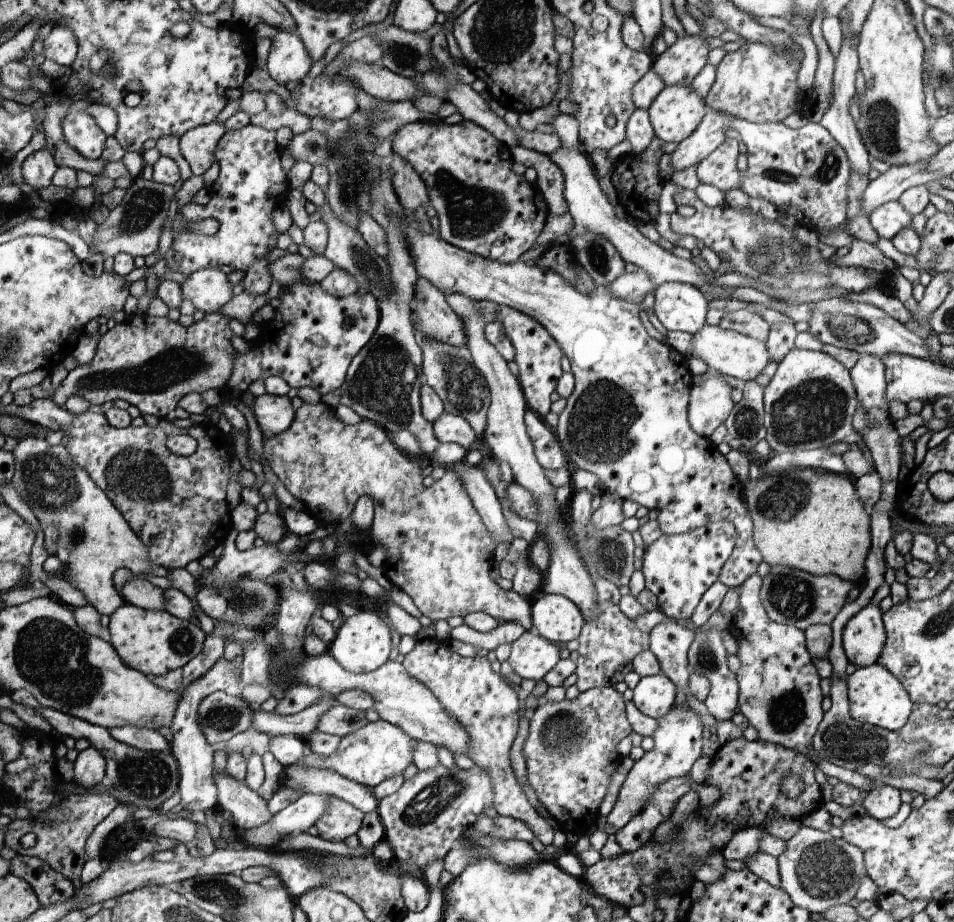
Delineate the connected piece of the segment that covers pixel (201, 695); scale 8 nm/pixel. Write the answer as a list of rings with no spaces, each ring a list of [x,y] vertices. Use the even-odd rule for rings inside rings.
[[[220,658],[204,676],[200,676],[196,682],[192,682],[186,692],[179,698],[178,710],[175,720],[170,724],[172,733],[171,752],[177,758],[180,767],[179,790],[175,801],[182,803],[184,812],[198,812],[198,810],[217,809],[219,804],[219,788],[215,784],[215,771],[212,767],[213,746],[206,734],[199,726],[199,708],[203,700],[216,691],[234,690],[239,687],[241,675],[238,675],[231,662]]]

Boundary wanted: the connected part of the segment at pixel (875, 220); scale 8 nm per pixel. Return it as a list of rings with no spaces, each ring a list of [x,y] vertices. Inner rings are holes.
[[[896,201],[884,202],[870,212],[869,221],[876,234],[884,240],[892,240],[900,230],[912,224],[913,216]]]

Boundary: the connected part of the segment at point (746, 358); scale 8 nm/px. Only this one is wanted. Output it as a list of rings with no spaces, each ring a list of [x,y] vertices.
[[[704,324],[702,330],[692,334],[692,354],[689,359],[700,358],[706,362],[710,370],[724,376],[734,376],[740,380],[750,381],[768,366],[770,354],[767,344],[744,336],[736,330],[728,330],[720,325]]]

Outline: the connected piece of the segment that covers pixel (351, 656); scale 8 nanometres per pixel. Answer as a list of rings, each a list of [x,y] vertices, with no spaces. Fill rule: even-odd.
[[[361,610],[345,619],[329,646],[328,653],[348,672],[367,673],[375,671],[388,662],[392,650],[392,632],[388,624],[374,611]]]

